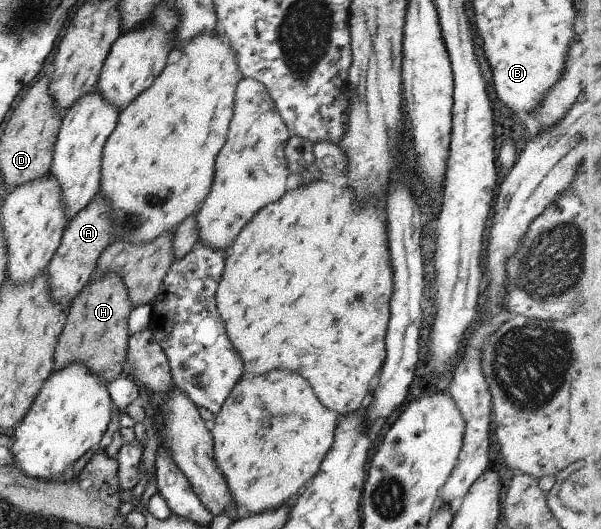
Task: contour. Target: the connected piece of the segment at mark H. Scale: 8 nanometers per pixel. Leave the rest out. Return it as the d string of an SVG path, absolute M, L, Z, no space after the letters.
M106 271L101 275L95 273L68 305L66 320L53 352L53 370L61 369L65 364L78 361L86 365L91 373L98 375L107 385L114 378L121 376L128 338L126 321L132 310L121 276L114 271Z

